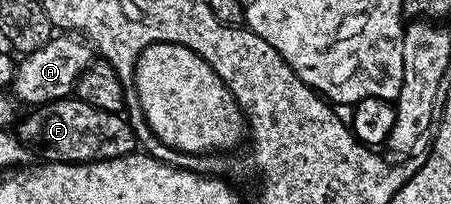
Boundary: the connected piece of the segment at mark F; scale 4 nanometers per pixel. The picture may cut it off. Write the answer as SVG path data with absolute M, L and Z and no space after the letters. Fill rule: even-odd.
M76 97L44 103L28 113L25 120L16 124L17 140L46 163L94 163L132 155L138 150L137 138L124 114L95 109L95 105L87 105Z

